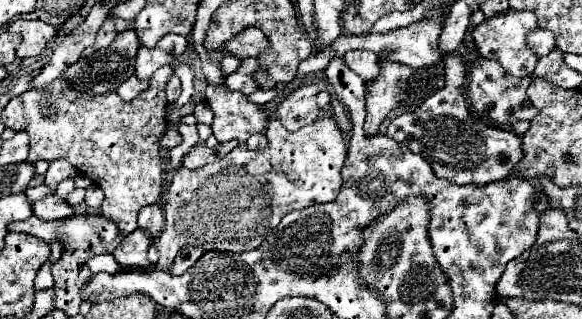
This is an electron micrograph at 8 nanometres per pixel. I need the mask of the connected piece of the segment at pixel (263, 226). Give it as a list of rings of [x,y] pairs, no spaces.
[[[321,116],[297,132],[287,132],[271,118],[265,136],[269,148],[263,152],[251,152],[247,144],[239,144],[213,164],[175,172],[163,208],[165,230],[153,242],[159,250],[155,264],[159,270],[167,270],[179,250],[195,240],[207,240],[207,250],[253,250],[277,228],[283,214],[337,198],[343,184],[341,168],[347,158],[347,142],[341,138],[335,116]]]

